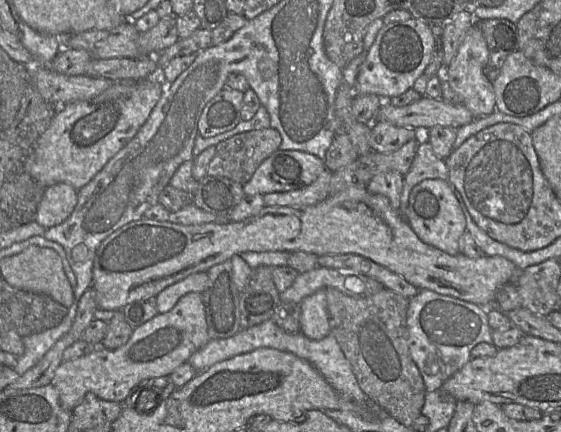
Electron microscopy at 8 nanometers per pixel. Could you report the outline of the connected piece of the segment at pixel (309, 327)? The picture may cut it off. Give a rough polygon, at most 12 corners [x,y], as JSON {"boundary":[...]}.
{"boundary":[[325,289],[301,302],[300,332],[330,334]]}

